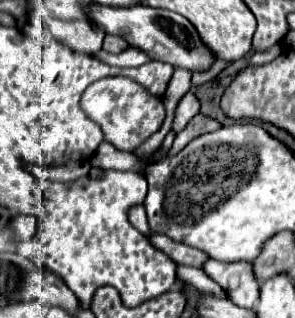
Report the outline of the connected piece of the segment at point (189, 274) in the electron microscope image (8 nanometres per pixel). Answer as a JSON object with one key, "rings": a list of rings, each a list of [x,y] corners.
{"rings":[[[177,266],[177,276],[181,282],[191,284],[197,290],[205,290],[211,294],[217,294],[221,298],[225,298],[225,290],[221,290],[219,284],[215,284],[209,276],[205,276],[205,272],[201,272],[199,268],[189,268],[189,266]]]}

